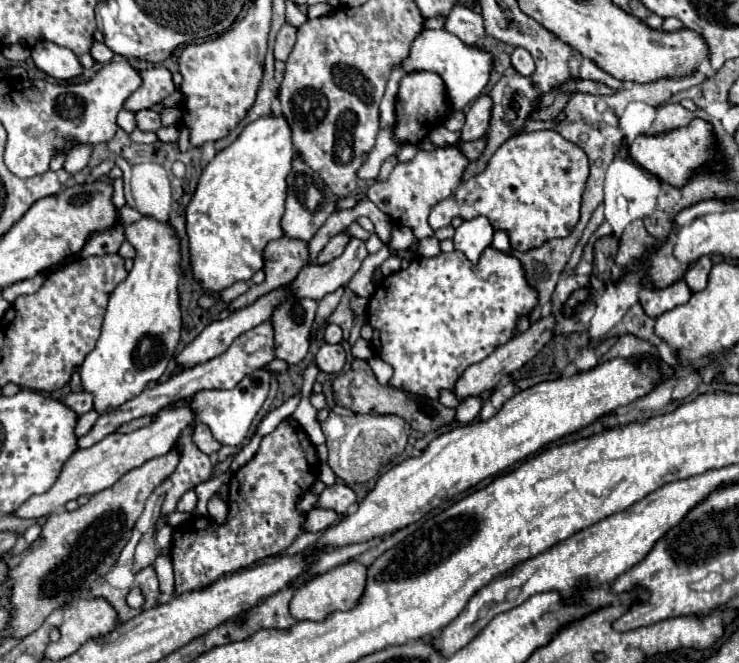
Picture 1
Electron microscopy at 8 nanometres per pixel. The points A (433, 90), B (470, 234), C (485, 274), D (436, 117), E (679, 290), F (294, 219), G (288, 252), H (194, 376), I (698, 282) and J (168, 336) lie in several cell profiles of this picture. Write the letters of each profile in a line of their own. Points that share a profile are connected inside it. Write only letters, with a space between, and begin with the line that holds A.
A D
B
C
E
F
G
H
I
J

